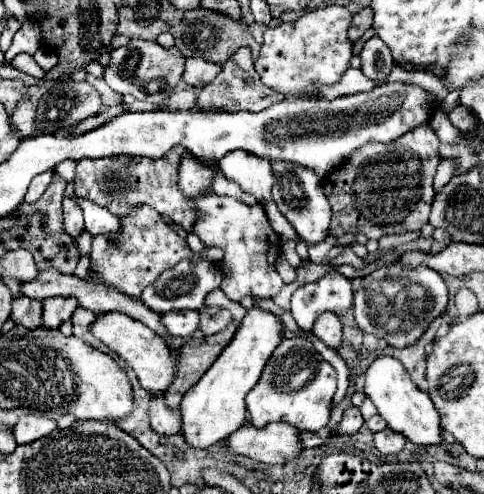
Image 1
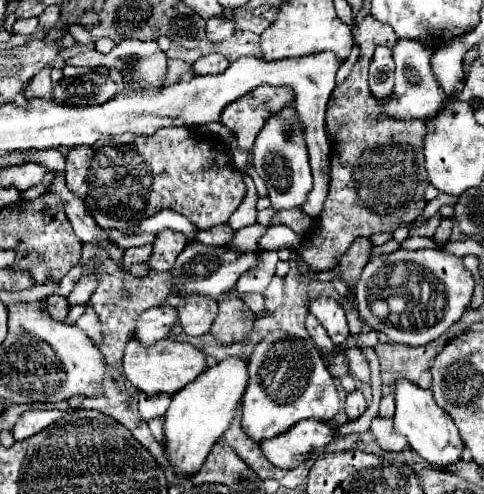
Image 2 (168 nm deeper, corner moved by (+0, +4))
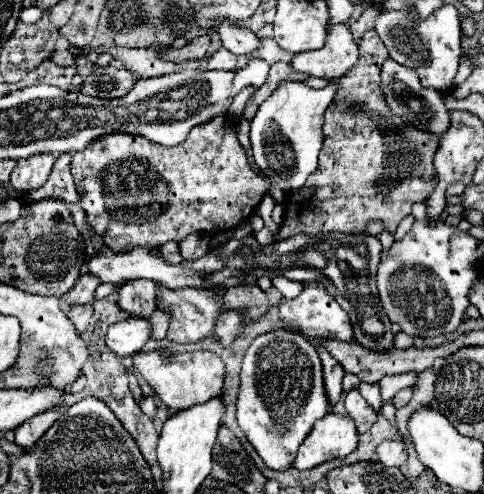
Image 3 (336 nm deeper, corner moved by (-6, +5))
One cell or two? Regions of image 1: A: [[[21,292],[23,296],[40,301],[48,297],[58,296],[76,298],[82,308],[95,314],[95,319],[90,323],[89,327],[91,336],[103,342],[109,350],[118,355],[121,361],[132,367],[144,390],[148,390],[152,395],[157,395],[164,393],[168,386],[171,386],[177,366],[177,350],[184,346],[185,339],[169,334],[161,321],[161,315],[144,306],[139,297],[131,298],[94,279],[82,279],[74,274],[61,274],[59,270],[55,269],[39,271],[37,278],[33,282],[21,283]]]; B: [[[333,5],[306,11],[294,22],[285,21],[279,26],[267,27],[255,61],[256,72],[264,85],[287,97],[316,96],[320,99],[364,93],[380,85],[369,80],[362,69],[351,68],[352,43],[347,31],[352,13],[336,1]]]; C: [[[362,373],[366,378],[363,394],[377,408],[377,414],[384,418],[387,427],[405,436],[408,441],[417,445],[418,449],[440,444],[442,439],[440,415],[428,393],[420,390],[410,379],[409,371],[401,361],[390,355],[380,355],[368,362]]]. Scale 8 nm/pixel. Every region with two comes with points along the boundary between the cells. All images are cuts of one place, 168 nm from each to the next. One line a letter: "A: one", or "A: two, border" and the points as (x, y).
A: two, border (95, 315), (113, 310), (125, 313), (147, 325), (163, 339), (169, 348), (176, 352)
B: two, border (350, 66), (343, 73), (339, 81), (331, 85), (322, 85), (317, 90), (316, 95)
C: one

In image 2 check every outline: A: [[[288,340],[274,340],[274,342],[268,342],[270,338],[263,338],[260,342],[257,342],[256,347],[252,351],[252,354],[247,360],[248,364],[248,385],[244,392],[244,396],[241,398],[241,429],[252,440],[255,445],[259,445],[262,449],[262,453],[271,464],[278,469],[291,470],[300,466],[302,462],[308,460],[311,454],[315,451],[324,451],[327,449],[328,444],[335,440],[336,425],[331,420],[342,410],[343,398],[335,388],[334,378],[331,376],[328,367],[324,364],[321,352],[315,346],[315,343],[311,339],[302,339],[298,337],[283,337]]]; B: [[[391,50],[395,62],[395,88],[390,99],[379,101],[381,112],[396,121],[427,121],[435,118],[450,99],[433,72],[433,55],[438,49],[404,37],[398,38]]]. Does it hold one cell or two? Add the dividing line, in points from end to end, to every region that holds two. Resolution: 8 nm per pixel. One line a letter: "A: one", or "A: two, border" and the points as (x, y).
A: two, border (330, 421), (306, 418), (297, 421), (282, 433), (264, 439), (258, 444)
B: one

